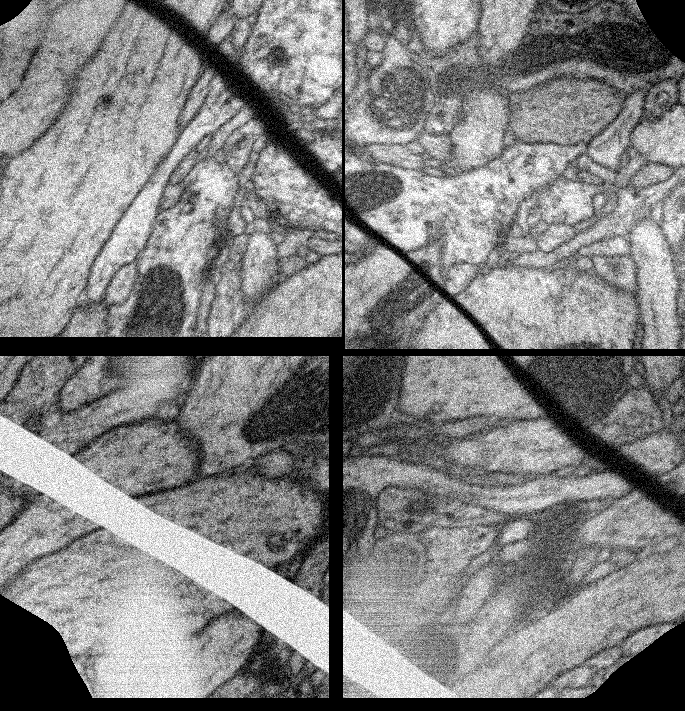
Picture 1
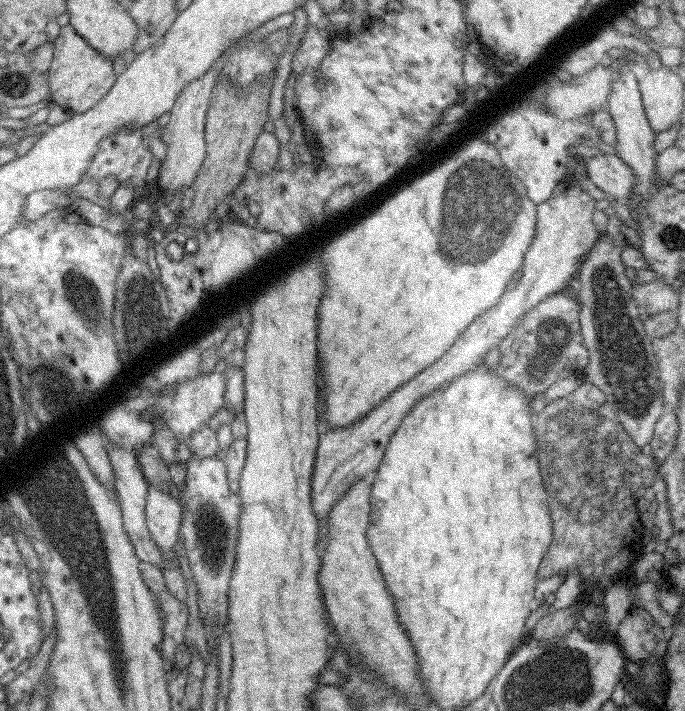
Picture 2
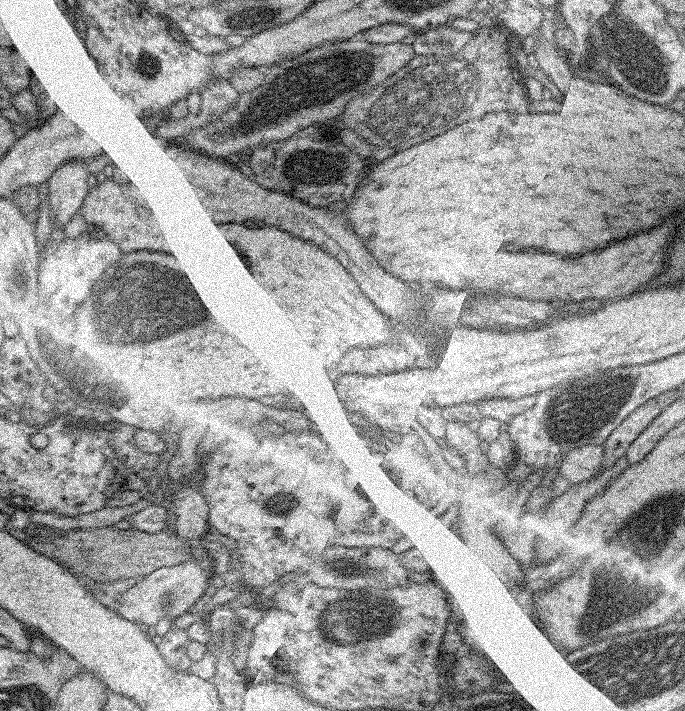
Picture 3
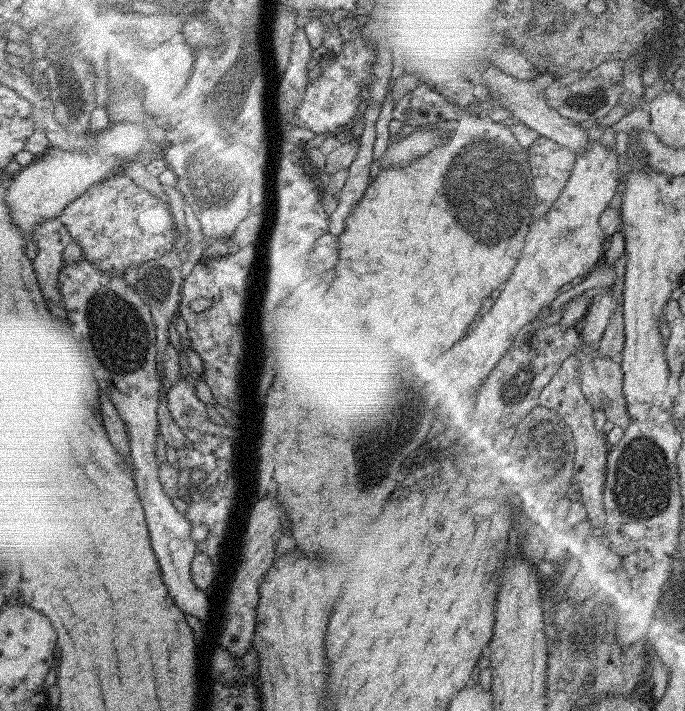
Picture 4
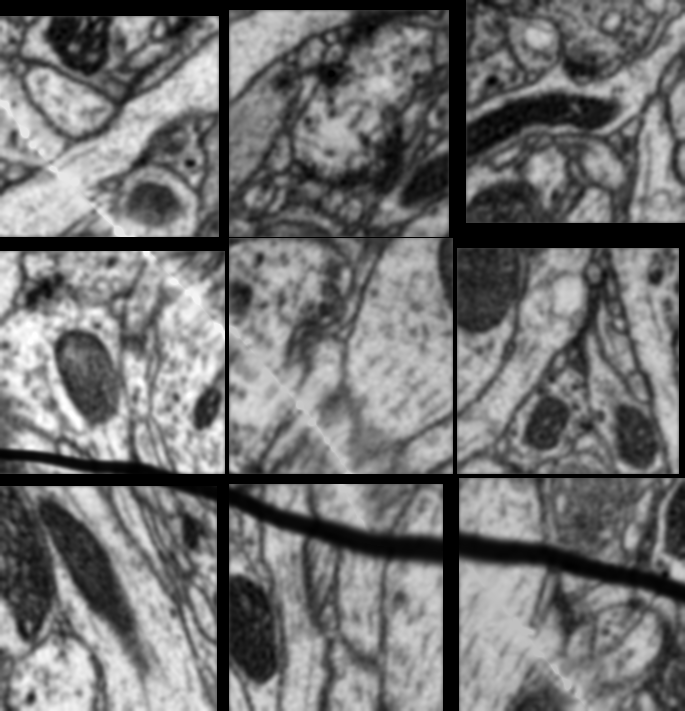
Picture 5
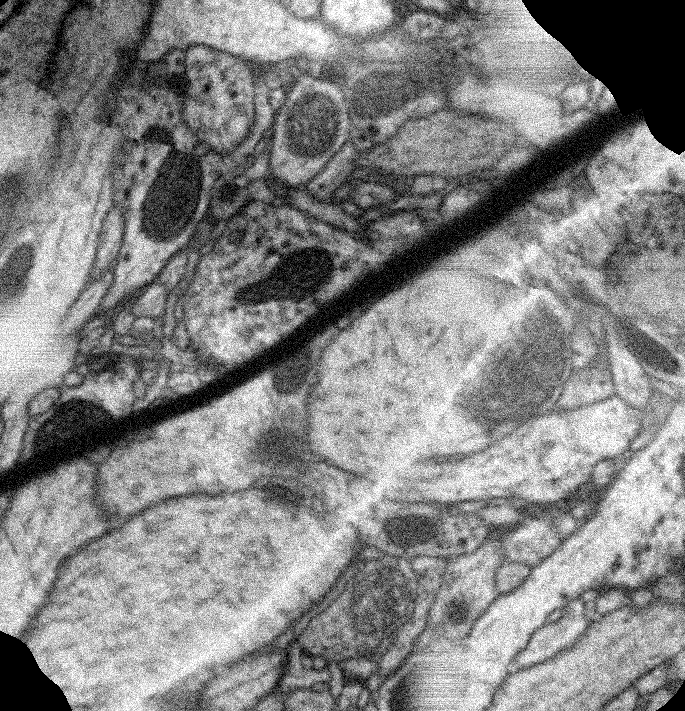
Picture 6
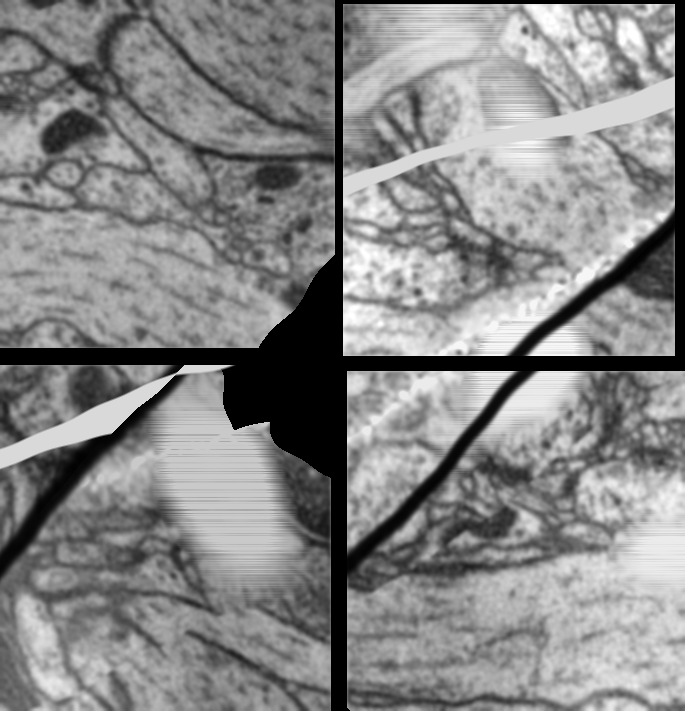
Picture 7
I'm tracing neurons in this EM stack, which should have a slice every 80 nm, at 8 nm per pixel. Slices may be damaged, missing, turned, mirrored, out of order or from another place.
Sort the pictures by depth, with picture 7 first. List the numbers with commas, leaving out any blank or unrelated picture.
7, 1, 4, 6, 5, 3, 2

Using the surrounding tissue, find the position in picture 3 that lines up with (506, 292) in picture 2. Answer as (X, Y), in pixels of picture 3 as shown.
(263, 223)

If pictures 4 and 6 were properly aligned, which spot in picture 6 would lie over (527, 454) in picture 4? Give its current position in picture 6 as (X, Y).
(370, 581)

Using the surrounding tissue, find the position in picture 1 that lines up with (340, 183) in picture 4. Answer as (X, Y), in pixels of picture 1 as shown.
(517, 250)

